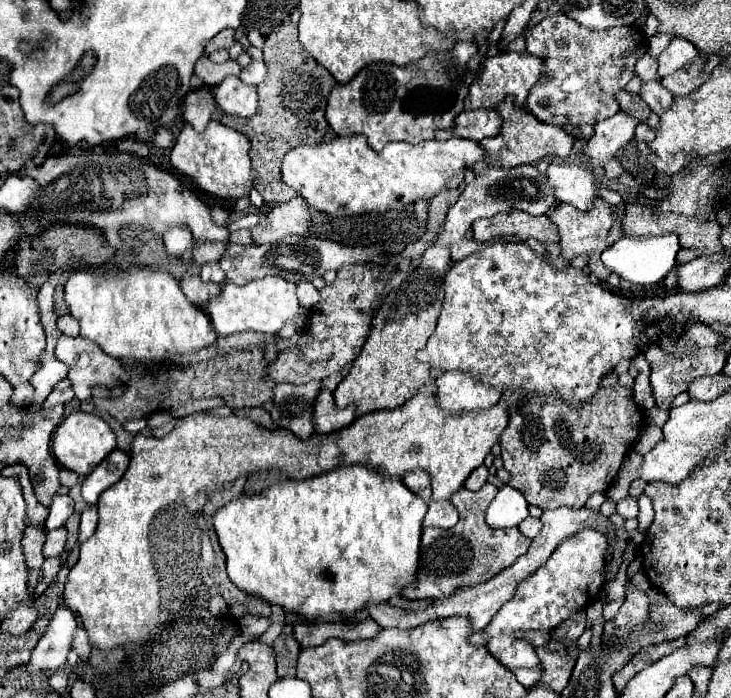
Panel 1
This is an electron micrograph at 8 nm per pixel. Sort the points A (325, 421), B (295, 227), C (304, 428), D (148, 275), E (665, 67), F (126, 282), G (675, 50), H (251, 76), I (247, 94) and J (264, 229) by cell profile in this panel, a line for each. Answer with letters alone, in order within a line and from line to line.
A
B J
C
D F
E G
H
I

